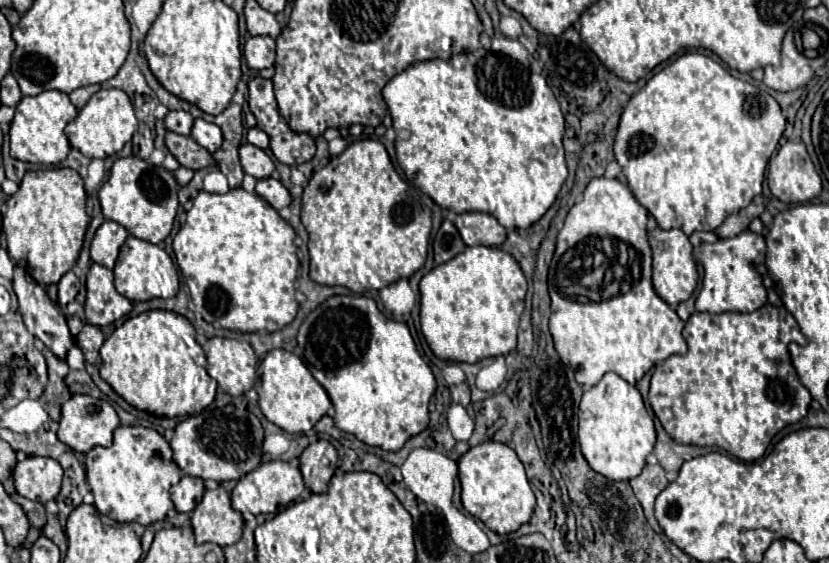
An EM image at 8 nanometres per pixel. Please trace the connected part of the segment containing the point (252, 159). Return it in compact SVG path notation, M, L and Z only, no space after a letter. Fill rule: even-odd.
M246 142L246 144L240 144L238 152L240 152L240 164L242 164L246 174L254 176L256 180L272 176L274 162L264 150L260 150L260 148Z

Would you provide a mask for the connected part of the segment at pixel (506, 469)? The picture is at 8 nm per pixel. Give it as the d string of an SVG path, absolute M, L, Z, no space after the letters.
M482 442L470 448L458 460L458 478L462 484L464 508L474 518L480 518L492 532L504 536L516 532L522 524L530 520L536 498L530 490L522 462L510 446L498 442Z

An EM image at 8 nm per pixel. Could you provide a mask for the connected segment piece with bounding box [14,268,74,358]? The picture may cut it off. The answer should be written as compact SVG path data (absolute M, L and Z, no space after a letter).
M16 268L16 270L14 270L14 292L16 292L16 296L18 296L18 310L20 310L22 318L24 318L24 324L26 324L26 328L28 328L28 332L30 332L32 336L36 336L38 340L42 340L44 346L46 346L48 350L52 350L52 354L56 354L58 358L66 358L68 350L74 346L74 336L72 336L70 330L68 330L66 318L60 314L58 306L48 298L46 290L44 290L40 284L30 282L30 280L26 278L24 268Z

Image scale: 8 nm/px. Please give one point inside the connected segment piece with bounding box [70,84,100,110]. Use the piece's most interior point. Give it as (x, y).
(79, 97)

